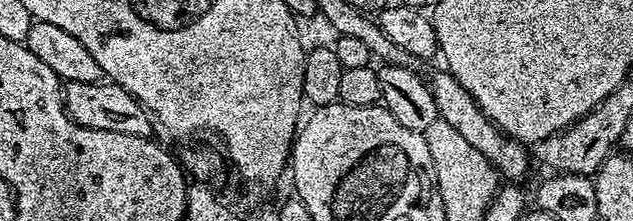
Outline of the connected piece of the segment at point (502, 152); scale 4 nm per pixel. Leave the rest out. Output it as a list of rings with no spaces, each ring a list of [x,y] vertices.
[[[446,69],[439,70],[433,75],[432,79],[429,78],[428,84],[435,99],[436,108],[440,113],[440,118],[444,119],[448,125],[453,125],[454,129],[461,133],[470,145],[474,146],[474,149],[478,149],[487,160],[490,160],[497,172],[503,178],[504,176],[508,178],[505,180],[520,181],[516,179],[522,178],[527,173],[530,165],[529,148],[516,139],[505,135],[499,127],[494,126],[490,119],[482,113],[477,102],[470,97],[470,93],[462,88],[461,83]]]

